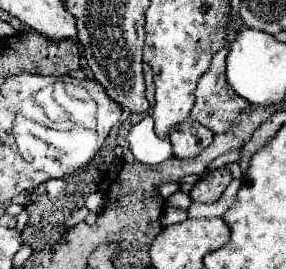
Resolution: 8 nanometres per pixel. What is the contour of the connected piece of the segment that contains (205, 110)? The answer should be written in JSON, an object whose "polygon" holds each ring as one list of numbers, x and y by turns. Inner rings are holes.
{"polygon":[[226,45,222,51,218,51,218,53,214,55,208,73,204,73,202,79,198,81,196,103,194,103,192,113,190,113,190,119,192,119,192,121,204,125,206,129,210,129,210,131,214,131,214,133,226,133,234,123,238,123,238,115,250,107,250,103,248,103,246,99,242,99,240,95,236,95,236,93,232,91,232,87,226,83,224,71,226,71,226,53,228,53,228,47,230,47,230,45]]}

